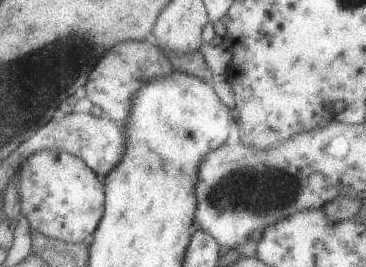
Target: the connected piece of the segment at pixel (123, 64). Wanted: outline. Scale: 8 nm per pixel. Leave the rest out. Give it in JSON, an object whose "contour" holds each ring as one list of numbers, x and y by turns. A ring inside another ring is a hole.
{"contour":[[151,39,120,41,108,50,91,72,86,86,86,96,92,104,102,108,104,115,120,124,126,124,131,115,133,98,139,90,154,77,169,75,174,70,168,55]]}

